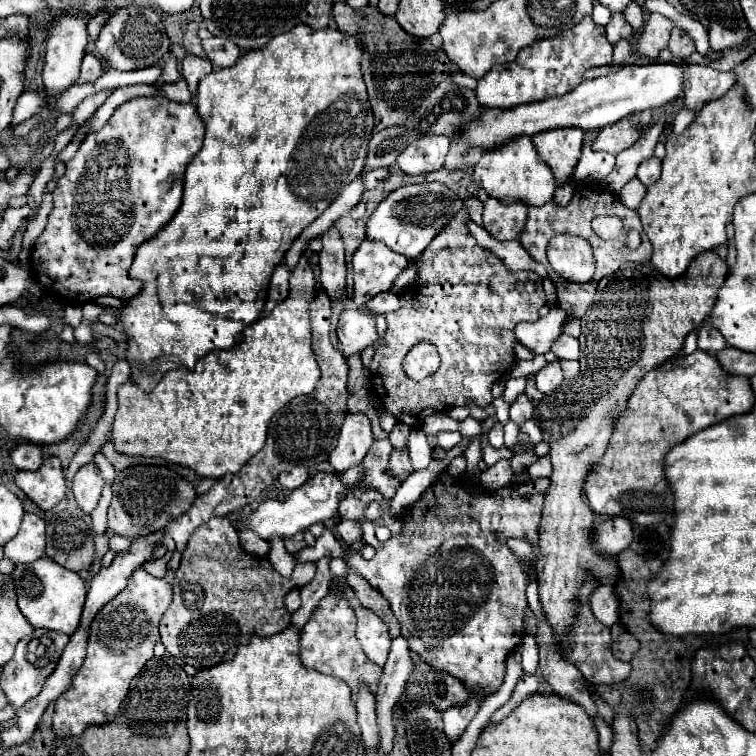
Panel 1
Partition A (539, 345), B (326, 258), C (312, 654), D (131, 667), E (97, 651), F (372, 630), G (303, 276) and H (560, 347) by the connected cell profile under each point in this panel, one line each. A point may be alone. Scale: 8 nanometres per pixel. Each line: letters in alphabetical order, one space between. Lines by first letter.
A
B
C
D E
F
G
H

